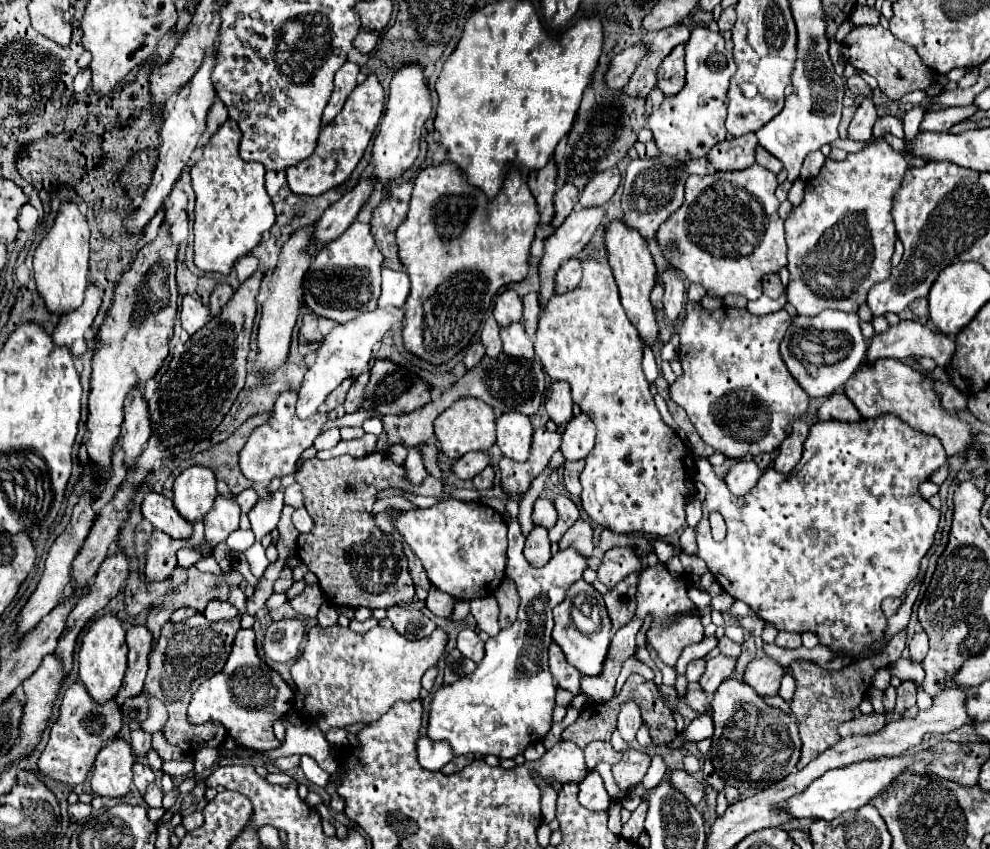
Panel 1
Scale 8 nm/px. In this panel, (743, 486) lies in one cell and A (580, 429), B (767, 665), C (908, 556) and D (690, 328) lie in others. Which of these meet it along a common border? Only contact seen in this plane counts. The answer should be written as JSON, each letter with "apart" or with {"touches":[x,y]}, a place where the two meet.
{"A":"apart","B":"apart","C":{"touches":[743,494]},"D":{"touches":[744,457]}}

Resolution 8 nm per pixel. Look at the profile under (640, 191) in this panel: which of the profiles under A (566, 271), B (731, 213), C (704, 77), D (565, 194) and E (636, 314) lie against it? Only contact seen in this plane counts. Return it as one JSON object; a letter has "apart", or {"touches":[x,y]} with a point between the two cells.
{"A":"apart","B":{"touches":[682,201]},"C":{"touches":[680,163]},"D":"apart","E":{"touches":[634,230]}}

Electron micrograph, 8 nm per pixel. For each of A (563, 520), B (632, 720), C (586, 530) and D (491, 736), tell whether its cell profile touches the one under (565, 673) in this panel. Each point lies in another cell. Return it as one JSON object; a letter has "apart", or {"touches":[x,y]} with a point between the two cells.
{"A":"apart","B":"apart","C":"apart","D":{"touches":[548,666]}}

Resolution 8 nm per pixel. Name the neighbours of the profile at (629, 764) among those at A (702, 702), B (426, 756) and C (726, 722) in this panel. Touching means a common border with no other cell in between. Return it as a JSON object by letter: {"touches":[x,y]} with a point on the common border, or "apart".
{"A":"apart","B":"apart","C":"apart"}

